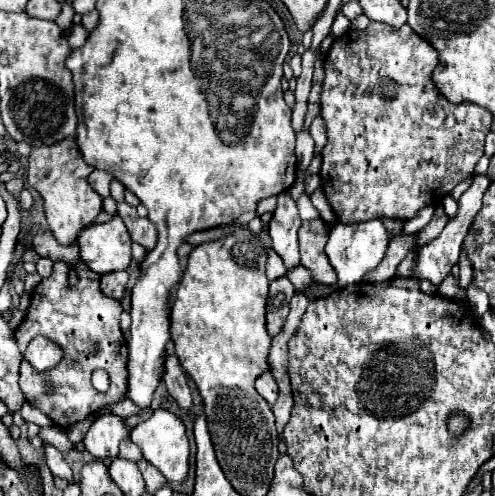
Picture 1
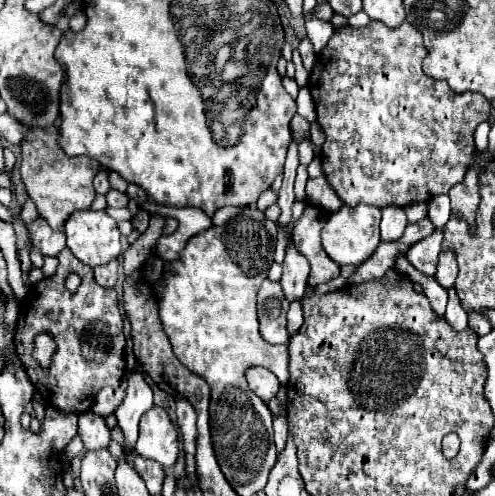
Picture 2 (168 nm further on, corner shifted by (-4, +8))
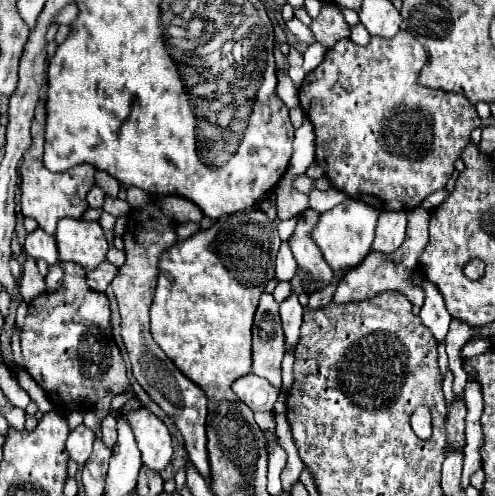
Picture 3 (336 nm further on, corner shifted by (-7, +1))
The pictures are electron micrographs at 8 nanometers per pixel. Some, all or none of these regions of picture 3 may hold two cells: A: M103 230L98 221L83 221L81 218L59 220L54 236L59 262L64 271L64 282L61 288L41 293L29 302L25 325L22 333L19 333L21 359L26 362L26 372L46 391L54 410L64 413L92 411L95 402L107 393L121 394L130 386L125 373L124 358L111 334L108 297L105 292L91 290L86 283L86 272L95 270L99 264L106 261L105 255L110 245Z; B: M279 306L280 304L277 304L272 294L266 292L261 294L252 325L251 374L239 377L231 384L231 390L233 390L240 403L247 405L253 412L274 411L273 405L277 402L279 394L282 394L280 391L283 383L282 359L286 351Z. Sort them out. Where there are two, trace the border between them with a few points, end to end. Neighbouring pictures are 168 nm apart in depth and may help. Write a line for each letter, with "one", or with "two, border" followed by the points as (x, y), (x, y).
A: two, border (60, 262), (76, 262), (85, 272)
B: two, border (251, 374), (254, 373), (264, 378), (279, 389)

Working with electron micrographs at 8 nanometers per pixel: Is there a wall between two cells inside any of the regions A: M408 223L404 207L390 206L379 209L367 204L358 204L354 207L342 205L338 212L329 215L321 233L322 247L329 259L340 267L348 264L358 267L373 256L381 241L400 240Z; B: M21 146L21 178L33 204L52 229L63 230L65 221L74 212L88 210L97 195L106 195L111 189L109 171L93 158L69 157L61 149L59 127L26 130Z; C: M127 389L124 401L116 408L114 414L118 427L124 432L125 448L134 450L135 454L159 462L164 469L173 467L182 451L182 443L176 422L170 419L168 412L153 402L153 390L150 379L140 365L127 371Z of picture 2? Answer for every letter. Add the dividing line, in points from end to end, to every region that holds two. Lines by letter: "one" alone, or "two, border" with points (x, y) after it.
A: two, border (381, 209), (379, 222), (381, 240)
B: two, border (101, 167), (92, 178), (92, 185), (97, 194)
C: two, border (154, 404), (141, 416), (138, 422), (138, 434), (133, 446), (134, 449)

